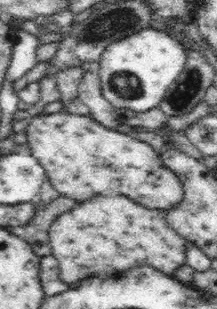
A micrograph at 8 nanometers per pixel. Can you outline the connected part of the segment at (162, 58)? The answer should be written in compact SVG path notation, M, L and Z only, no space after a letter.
M143 29L134 35L123 37L122 40L113 41L104 50L101 59L95 65L96 72L101 81L101 92L104 101L112 104L113 109L130 108L134 111L148 111L156 108L166 96L166 91L174 83L187 60L187 51L184 45L174 36L160 29Z

